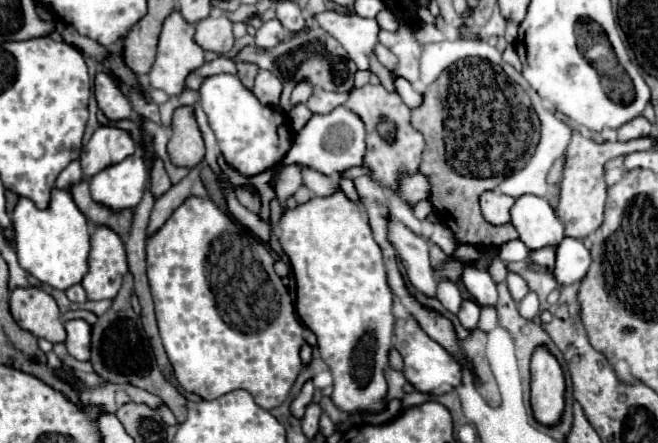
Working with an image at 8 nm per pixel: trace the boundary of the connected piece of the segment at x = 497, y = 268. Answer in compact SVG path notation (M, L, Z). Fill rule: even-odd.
M495 257L495 259L489 263L487 271L491 273L491 277L493 277L495 283L497 283L497 281L505 281L505 277L507 277L507 267L505 267L505 263L503 263L499 257Z

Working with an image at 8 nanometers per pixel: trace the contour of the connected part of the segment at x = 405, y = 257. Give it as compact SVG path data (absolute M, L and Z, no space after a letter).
M389 219L387 239L391 241L397 257L401 259L413 287L433 297L437 289L437 281L433 267L429 263L429 241L415 235L407 225L395 219Z

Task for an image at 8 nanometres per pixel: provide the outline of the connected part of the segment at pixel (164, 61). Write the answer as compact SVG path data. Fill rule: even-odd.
M173 11L165 23L163 23L163 31L159 35L159 49L157 49L157 59L149 71L149 85L155 87L155 89L161 89L165 91L169 97L175 97L175 95L181 95L183 89L185 89L185 79L191 71L199 69L205 59L205 51L193 41L193 29L195 25L189 25L179 11Z

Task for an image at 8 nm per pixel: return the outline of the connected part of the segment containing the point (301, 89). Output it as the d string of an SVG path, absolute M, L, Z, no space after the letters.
M299 83L295 89L293 89L293 95L291 95L291 105L295 107L295 105L299 105L299 103L305 103L307 99L309 99L309 95L311 95L311 91L313 91L313 87L309 85L309 83Z

